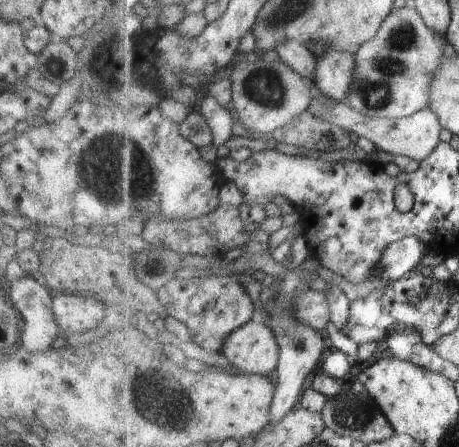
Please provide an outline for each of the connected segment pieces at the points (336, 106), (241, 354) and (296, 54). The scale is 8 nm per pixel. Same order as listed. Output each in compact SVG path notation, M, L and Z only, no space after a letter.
M313 97L307 111L322 118L325 122L330 122L352 132L355 137L364 136L374 144L377 150L389 152L393 156L409 156L419 163L437 148L441 142L439 134L443 132L439 115L429 107L402 119L390 119L389 117L380 119L365 116L347 102L340 103L327 97L325 99Z
M245 323L227 339L222 354L240 372L250 375L275 375L280 344L267 323Z
M288 41L275 49L281 60L287 63L306 79L318 82L318 58L311 53L305 44L299 41Z

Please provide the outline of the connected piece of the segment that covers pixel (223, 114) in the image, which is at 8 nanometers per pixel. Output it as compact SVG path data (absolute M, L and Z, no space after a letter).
M200 89L196 108L207 119L211 127L214 146L227 144L235 136L235 132L233 132L234 118L227 107L224 107L216 98L205 93L206 91Z

